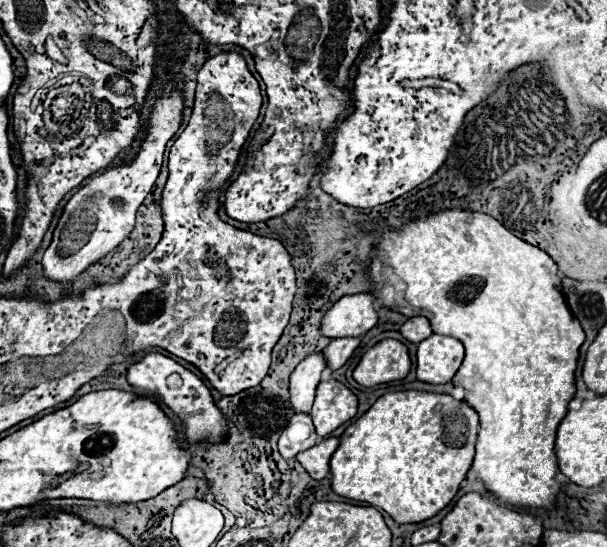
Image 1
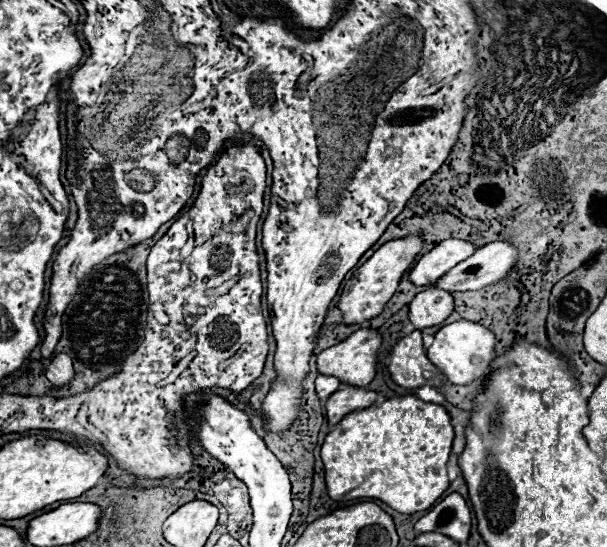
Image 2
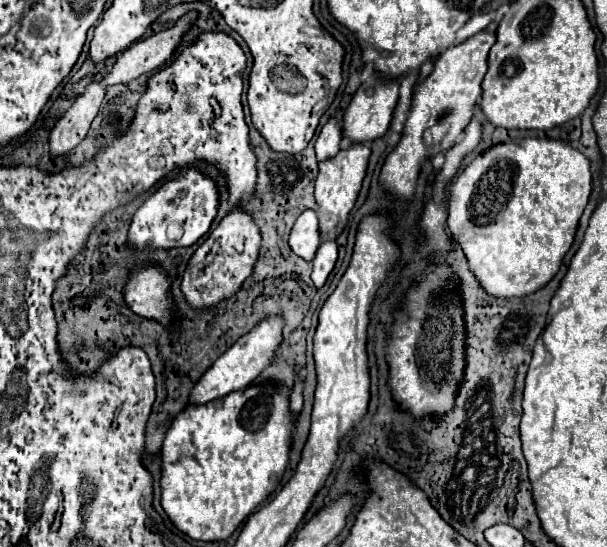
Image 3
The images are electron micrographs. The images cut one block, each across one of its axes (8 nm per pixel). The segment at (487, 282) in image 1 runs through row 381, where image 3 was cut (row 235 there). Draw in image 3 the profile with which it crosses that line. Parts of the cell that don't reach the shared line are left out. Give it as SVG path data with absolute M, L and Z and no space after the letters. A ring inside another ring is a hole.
M520 138L478 154L456 178L450 192L448 230L468 258L468 268L494 298L522 298L548 284L574 242L578 220L590 196L590 162L562 140Z

